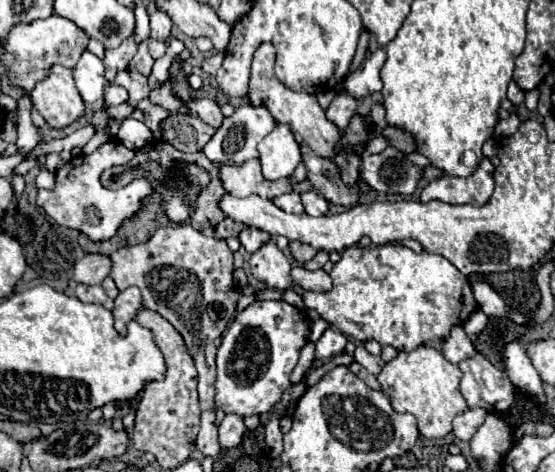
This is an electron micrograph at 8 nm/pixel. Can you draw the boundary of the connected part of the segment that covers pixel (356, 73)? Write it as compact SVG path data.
M377 48L373 54L370 55L371 58L365 58L361 62L361 66L357 70L353 70L345 80L343 80L343 86L339 92L345 92L349 96L353 96L355 100L359 98L365 98L377 90L381 90L381 68L387 60L385 56L385 50L383 48Z

